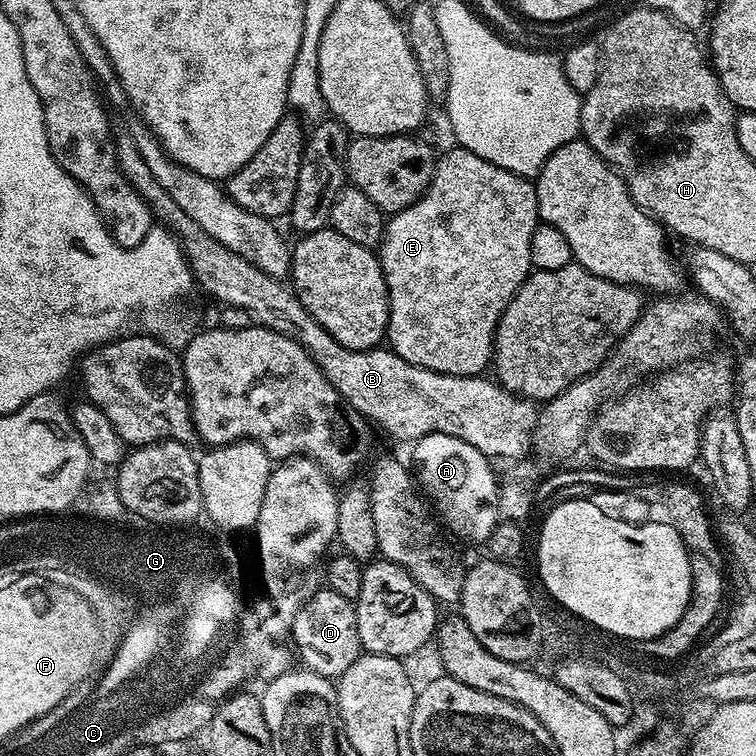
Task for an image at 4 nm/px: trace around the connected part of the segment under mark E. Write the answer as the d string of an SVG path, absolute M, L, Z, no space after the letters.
M452 146L445 156L441 155L436 162L436 169L432 175L432 181L430 186L424 191L423 196L419 200L413 202L409 208L403 208L401 212L395 213L385 223L384 226L384 239L378 248L378 255L380 258L380 265L384 271L384 281L388 287L388 331L386 333L387 343L390 345L392 351L397 352L397 354L403 358L406 362L410 362L414 366L419 368L425 368L426 370L434 370L435 372L441 372L442 374L450 374L451 376L479 376L485 370L484 367L491 365L494 360L494 345L496 343L496 327L500 321L500 315L506 310L506 306L514 298L514 294L522 286L524 279L533 271L532 259L530 258L530 237L534 235L534 230L538 223L538 213L536 210L536 185L533 183L529 177L520 176L517 173L512 173L510 170L499 168L496 165L492 165L490 162L486 161L484 158L480 158L478 154L474 154L470 150L459 146Z

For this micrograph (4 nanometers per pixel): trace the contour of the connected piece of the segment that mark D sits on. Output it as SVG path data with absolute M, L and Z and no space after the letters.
M330 587L321 588L321 592L312 592L298 610L290 640L296 643L296 648L300 651L300 660L304 663L301 665L307 671L329 678L339 678L343 672L350 670L350 666L354 666L354 662L362 654L358 638L356 605Z

